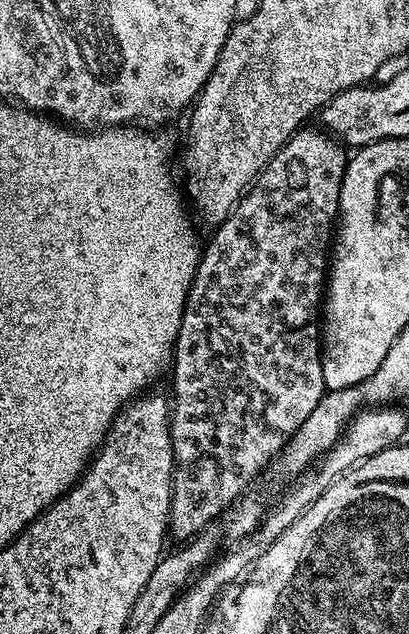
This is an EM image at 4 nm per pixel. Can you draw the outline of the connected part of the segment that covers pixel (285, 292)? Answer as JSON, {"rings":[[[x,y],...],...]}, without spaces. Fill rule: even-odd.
{"rings":[[[302,129],[302,130],[299,130],[299,131],[298,131],[298,132],[297,132],[297,134],[295,134],[295,135],[294,135],[294,136],[293,136],[293,137],[291,137],[291,139],[289,139],[289,140],[288,140],[288,142],[287,142],[287,143],[285,143],[285,144],[284,144],[284,146],[282,146],[282,148],[280,148],[280,150],[278,150],[278,151],[277,151],[277,153],[275,153],[275,155],[274,155],[274,158],[273,158],[273,159],[271,159],[271,161],[270,161],[270,163],[269,163],[269,164],[268,164],[268,166],[266,166],[266,167],[265,167],[265,168],[264,168],[264,170],[263,170],[263,171],[262,171],[262,172],[260,172],[260,174],[259,174],[259,175],[258,175],[258,178],[257,178],[257,179],[255,179],[255,180],[254,180],[254,182],[253,182],[253,184],[252,184],[252,186],[251,186],[251,187],[250,187],[250,188],[249,188],[249,190],[247,190],[247,192],[246,192],[246,194],[245,194],[245,195],[243,195],[243,196],[242,196],[242,198],[241,198],[241,199],[239,199],[239,200],[238,200],[238,206],[237,206],[237,207],[235,207],[235,208],[234,208],[234,210],[233,210],[233,211],[231,211],[231,213],[230,213],[230,216],[228,216],[228,217],[227,217],[227,219],[226,219],[226,220],[224,220],[224,221],[223,221],[223,223],[219,223],[219,224],[217,224],[217,227],[216,227],[216,230],[215,230],[215,231],[218,231],[218,232],[216,232],[216,233],[215,233],[215,235],[214,235],[214,236],[212,236],[212,237],[211,237],[211,239],[210,239],[210,248],[209,248],[209,247],[208,247],[208,246],[207,246],[207,247],[206,247],[206,248],[205,248],[205,250],[203,250],[203,253],[202,253],[202,257],[201,257],[201,259],[199,259],[199,260],[198,260],[198,272],[196,272],[196,274],[195,274],[195,275],[194,275],[194,280],[193,280],[193,281],[192,281],[192,285],[191,285],[191,286],[190,286],[190,292],[189,292],[189,293],[188,293],[188,297],[187,297],[187,298],[186,298],[186,304],[185,304],[185,305],[184,305],[184,311],[183,311],[183,313],[182,313],[182,320],[181,320],[181,321],[180,321],[180,333],[179,333],[179,334],[178,334],[178,336],[177,336],[177,337],[176,337],[176,341],[175,341],[175,342],[174,342],[174,350],[173,350],[173,354],[174,354],[174,356],[173,356],[173,359],[174,359],[174,358],[175,358],[175,359],[174,359],[174,363],[175,363],[175,367],[174,367],[174,399],[173,399],[173,395],[172,395],[172,410],[171,410],[171,412],[170,412],[170,436],[171,436],[171,437],[172,437],[172,449],[173,449],[173,450],[174,450],[174,481],[173,481],[173,484],[172,484],[172,486],[171,486],[171,489],[170,489],[170,521],[169,521],[169,524],[168,524],[168,531],[169,531],[169,534],[170,534],[170,535],[171,535],[171,536],[174,536],[174,534],[176,534],[176,533],[177,533],[177,531],[182,531],[182,541],[186,541],[186,531],[191,531],[191,532],[192,532],[192,533],[193,533],[193,534],[194,534],[194,527],[203,527],[203,528],[205,528],[205,527],[206,527],[206,526],[207,526],[207,525],[210,525],[210,524],[213,524],[213,523],[214,523],[214,522],[215,522],[215,520],[214,520],[214,518],[216,518],[216,517],[217,517],[217,515],[218,515],[218,514],[220,514],[220,513],[221,513],[221,511],[222,511],[222,510],[224,510],[224,509],[225,509],[225,507],[226,507],[226,506],[228,506],[228,505],[229,505],[229,503],[230,503],[230,502],[232,502],[232,501],[233,501],[233,499],[234,499],[234,498],[236,498],[236,497],[237,497],[237,495],[238,495],[238,494],[240,494],[240,493],[241,493],[241,491],[242,491],[242,490],[244,490],[244,489],[245,489],[245,487],[246,487],[246,485],[247,485],[247,484],[248,484],[248,483],[249,483],[249,482],[250,482],[250,481],[251,481],[251,480],[252,480],[252,479],[253,479],[253,478],[254,478],[254,477],[255,477],[255,476],[256,476],[256,475],[257,475],[257,474],[258,474],[258,473],[259,473],[259,472],[260,472],[260,471],[261,471],[261,470],[262,470],[262,469],[263,469],[263,468],[264,468],[264,467],[265,467],[265,466],[266,466],[266,465],[267,465],[267,463],[268,463],[268,461],[269,461],[269,459],[270,459],[270,458],[272,458],[272,460],[273,460],[273,459],[274,459],[274,458],[275,458],[275,456],[277,456],[277,455],[278,455],[278,454],[279,454],[279,452],[281,452],[281,450],[282,450],[282,448],[283,448],[283,447],[284,447],[284,445],[286,445],[286,443],[288,443],[288,442],[289,442],[289,439],[290,439],[290,438],[291,438],[291,436],[293,436],[293,435],[294,435],[294,434],[295,434],[295,432],[297,432],[297,431],[298,431],[298,430],[299,430],[299,429],[300,429],[300,425],[301,425],[301,424],[302,424],[302,419],[307,419],[307,418],[308,418],[308,416],[309,416],[309,415],[310,415],[310,414],[312,414],[312,407],[313,407],[313,406],[314,406],[314,404],[316,404],[316,403],[319,403],[319,401],[321,401],[321,399],[322,399],[322,397],[323,397],[323,394],[324,394],[324,388],[323,388],[323,386],[322,386],[322,353],[321,353],[321,350],[320,350],[320,304],[321,304],[321,303],[322,303],[322,302],[323,302],[323,299],[324,299],[324,272],[325,272],[325,271],[326,271],[326,270],[327,270],[327,267],[328,267],[328,248],[329,248],[329,247],[330,247],[330,246],[331,246],[331,243],[332,243],[332,228],[333,228],[333,227],[334,227],[334,226],[335,226],[335,223],[336,223],[336,216],[337,216],[337,213],[338,213],[338,198],[339,198],[339,197],[340,197],[340,189],[341,189],[341,188],[342,188],[342,178],[343,178],[343,177],[344,177],[344,173],[345,173],[345,172],[346,172],[346,165],[347,165],[347,162],[348,162],[348,155],[347,155],[347,152],[345,152],[345,153],[344,153],[344,152],[342,152],[342,150],[344,150],[344,149],[343,149],[343,146],[342,146],[342,145],[341,145],[341,144],[340,144],[340,143],[339,143],[339,142],[338,142],[338,141],[337,141],[337,140],[336,140],[336,139],[334,139],[334,138],[332,138],[332,137],[331,137],[331,136],[330,136],[330,135],[329,135],[329,134],[326,134],[326,133],[323,133],[323,132],[322,132],[322,131],[321,131],[321,130],[318,130],[318,131],[319,131],[319,132],[318,132],[318,131],[306,131],[306,130],[307,130],[307,129]],[[298,410],[300,410],[300,411],[299,411],[299,412],[300,412],[300,415],[301,415],[301,418],[302,418],[302,419],[301,419],[301,418],[298,418],[298,417],[296,417],[296,418],[295,418],[295,419],[294,419],[294,420],[292,420],[292,421],[291,421],[291,423],[290,423],[290,424],[288,424],[288,425],[287,425],[287,427],[282,427],[282,414],[284,414],[284,413],[285,413],[285,411],[298,411]]]}

